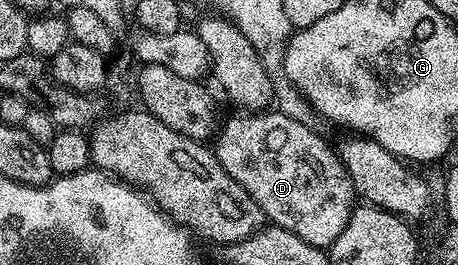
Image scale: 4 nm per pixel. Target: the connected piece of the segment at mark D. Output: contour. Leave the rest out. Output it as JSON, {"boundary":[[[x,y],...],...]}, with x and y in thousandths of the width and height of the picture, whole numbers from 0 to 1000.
{"boundary":[[[605,415],[544,419],[533,442],[507,438],[485,468],[469,517],[467,570],[493,657],[502,657],[502,672],[511,672],[511,687],[520,687],[520,702],[563,762],[579,819],[600,857],[651,883],[659,913],[677,913],[677,928],[688,936],[723,936],[738,883],[755,868],[755,838],[764,838],[769,789],[782,755],[764,657],[729,558],[690,502],[688,479],[646,460]]]}

